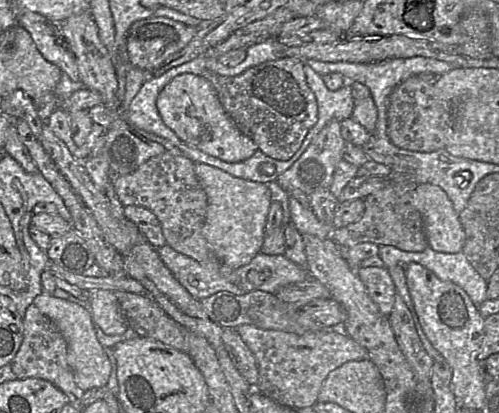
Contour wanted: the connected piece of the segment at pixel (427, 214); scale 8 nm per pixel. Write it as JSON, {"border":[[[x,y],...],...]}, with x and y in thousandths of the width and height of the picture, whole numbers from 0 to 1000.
{"border":[[[842,446],[818,465],[816,492],[846,523],[860,600],[880,613],[926,613],[932,562],[904,484],[882,453]]]}

